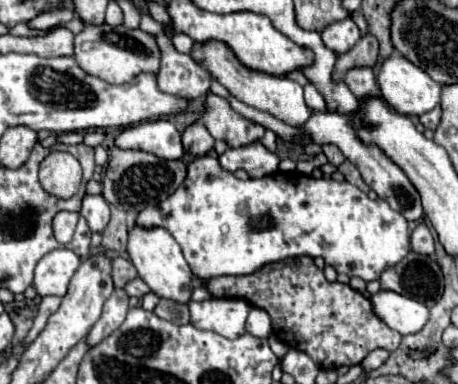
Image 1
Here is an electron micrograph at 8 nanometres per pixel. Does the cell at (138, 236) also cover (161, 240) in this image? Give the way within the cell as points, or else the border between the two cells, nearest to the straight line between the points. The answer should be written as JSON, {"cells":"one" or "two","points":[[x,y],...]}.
{"cells":"one","points":[[150,237]]}

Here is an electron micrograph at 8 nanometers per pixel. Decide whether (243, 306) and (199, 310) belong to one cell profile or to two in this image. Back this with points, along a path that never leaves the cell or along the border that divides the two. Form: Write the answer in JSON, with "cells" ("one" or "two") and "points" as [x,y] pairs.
{"cells":"one","points":[[224,307],[206,316]]}

